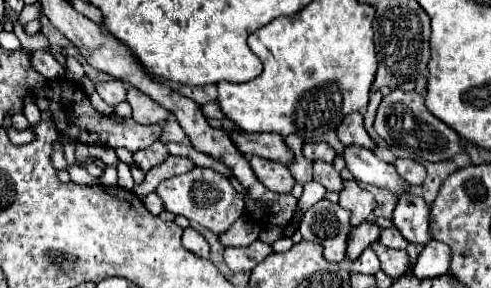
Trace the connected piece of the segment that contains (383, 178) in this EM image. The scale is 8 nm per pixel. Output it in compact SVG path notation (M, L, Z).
M345 146L341 156L345 158L345 164L355 180L385 188L397 196L407 192L407 184L399 178L397 170L391 164L381 162L371 150L365 150L361 146Z

